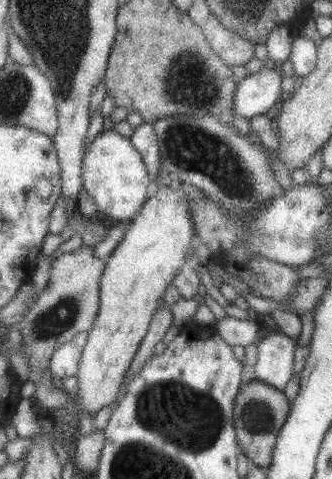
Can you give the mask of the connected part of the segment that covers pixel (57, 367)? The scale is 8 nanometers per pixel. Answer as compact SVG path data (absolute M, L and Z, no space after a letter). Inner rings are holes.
M87 332L75 334L69 341L59 344L50 355L48 370L55 379L73 377L77 373L77 363L87 339Z

